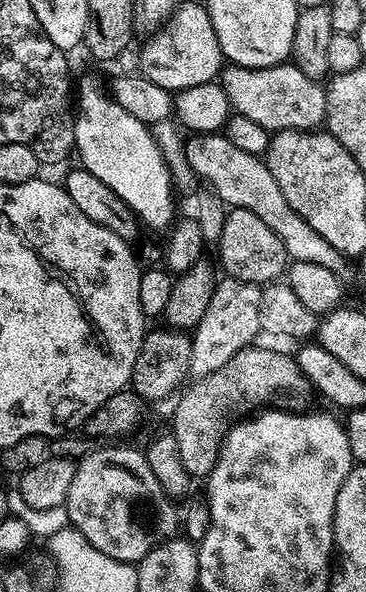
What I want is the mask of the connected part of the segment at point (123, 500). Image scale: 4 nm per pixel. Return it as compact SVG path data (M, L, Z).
M98 446L93 450L87 451L85 455L77 461L76 469L74 471L74 478L72 480L72 486L68 488L68 498L64 505L64 512L70 515L69 523L76 530L80 530L80 534L84 534L84 538L88 538L88 542L92 542L92 546L96 546L96 550L100 550L100 554L108 554L108 558L116 558L120 562L128 562L132 565L137 565L138 561L144 559L150 551L156 546L160 546L165 540L175 539L180 532L180 508L179 505L174 505L172 501L171 493L166 492L164 486L160 486L159 480L156 478L156 474L152 474L152 466L148 466L146 461L145 451L139 450L138 452L134 448L104 448L108 446Z

